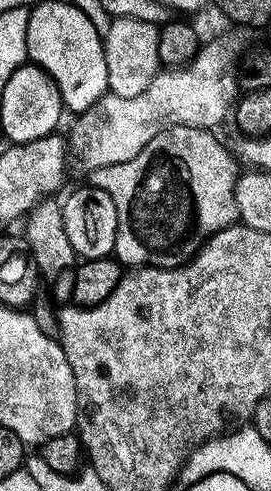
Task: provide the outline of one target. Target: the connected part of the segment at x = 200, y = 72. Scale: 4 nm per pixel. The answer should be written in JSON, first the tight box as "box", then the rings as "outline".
{"box":[69,34,243,172],"outline":[[[223,34],[208,46],[207,43],[200,45],[198,54],[187,65],[160,69],[153,76],[149,88],[137,96],[104,94],[97,104],[93,104],[93,108],[74,119],[71,138],[69,134],[70,153],[83,154],[84,171],[90,172],[133,160],[133,156],[137,156],[137,152],[141,152],[141,148],[145,148],[153,136],[174,126],[211,130],[226,118],[228,121],[240,93],[235,69],[241,66],[239,53],[242,50],[243,42],[237,35]]]}

